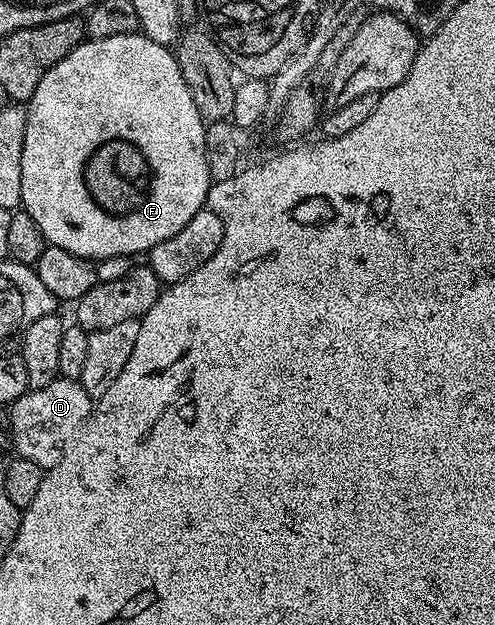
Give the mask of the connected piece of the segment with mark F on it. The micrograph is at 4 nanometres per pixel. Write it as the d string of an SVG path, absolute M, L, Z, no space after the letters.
M142 32L84 40L69 52L69 56L65 56L65 60L53 64L53 68L41 76L41 84L37 84L37 92L33 92L26 108L25 148L21 148L21 209L33 216L48 246L65 248L65 252L73 252L73 256L92 260L109 256L143 256L161 244L161 240L177 236L177 232L181 232L181 228L185 228L185 224L189 224L189 220L208 205L213 181L206 163L205 120L197 112L197 104L193 104L185 76L181 76L178 57L168 47L149 40Z

